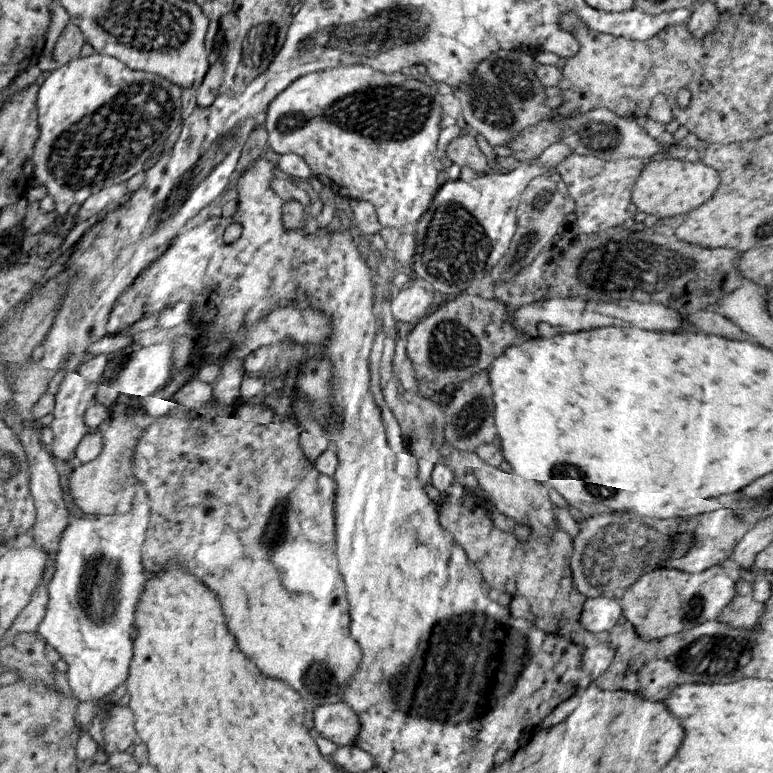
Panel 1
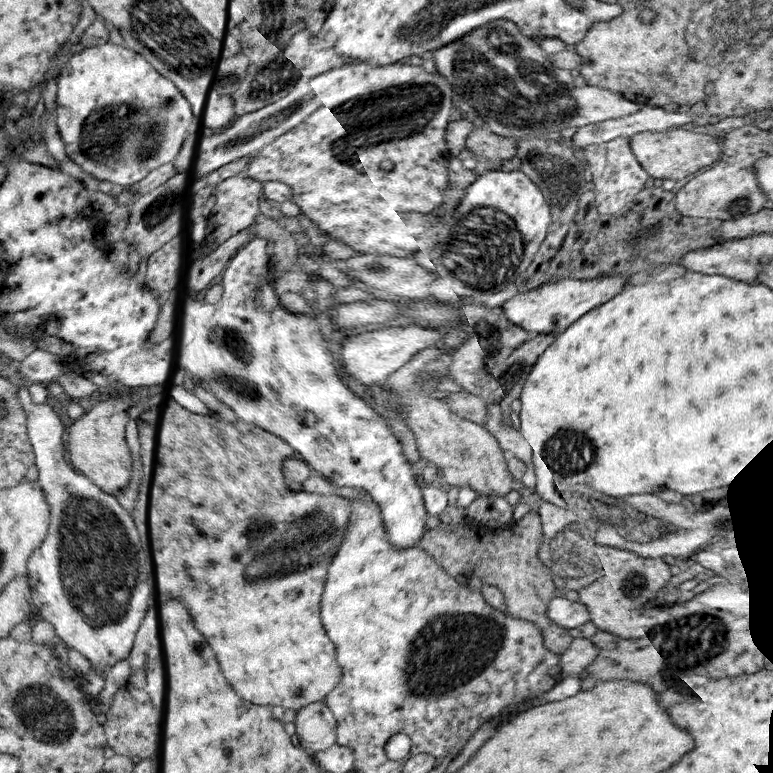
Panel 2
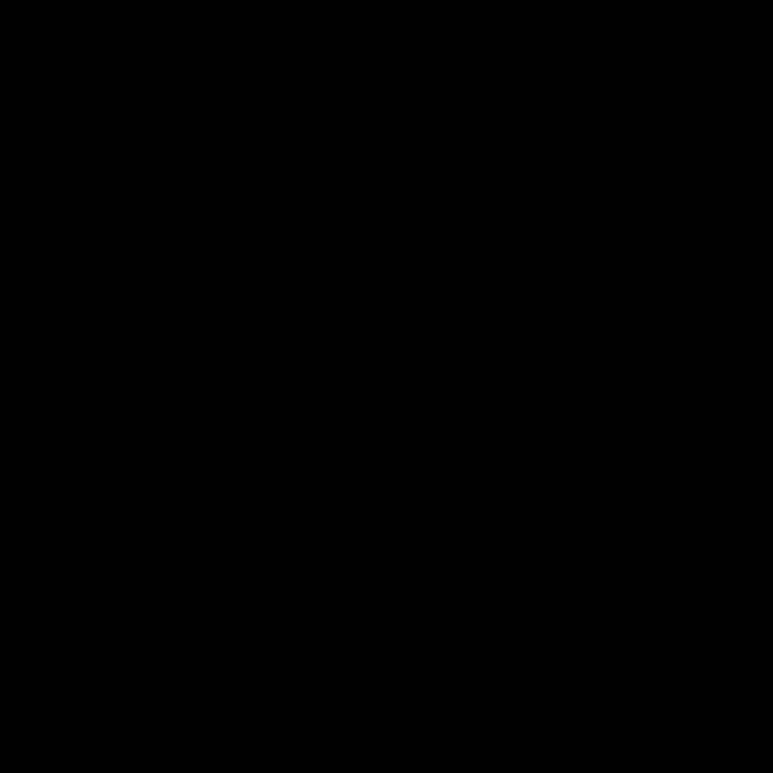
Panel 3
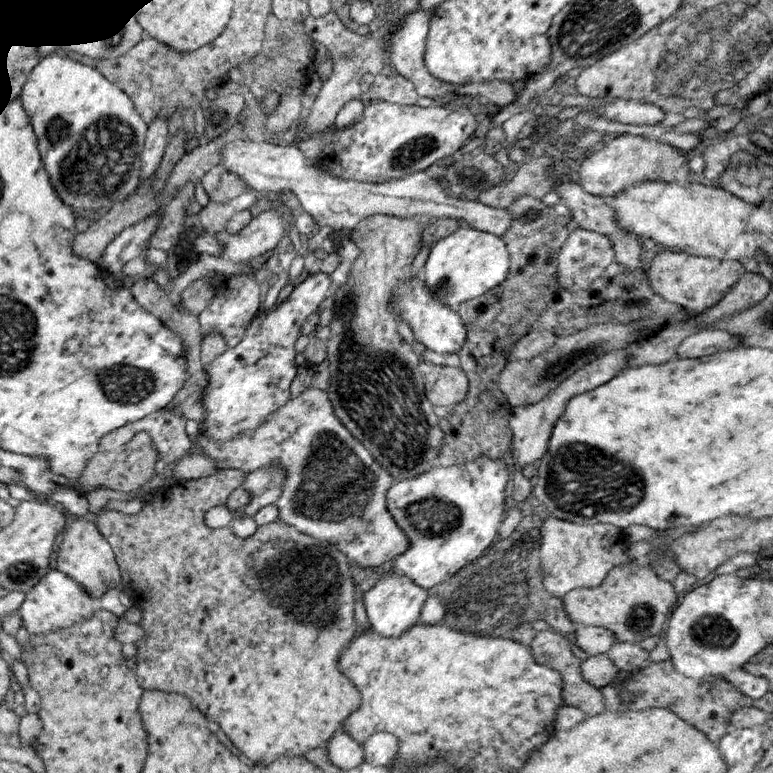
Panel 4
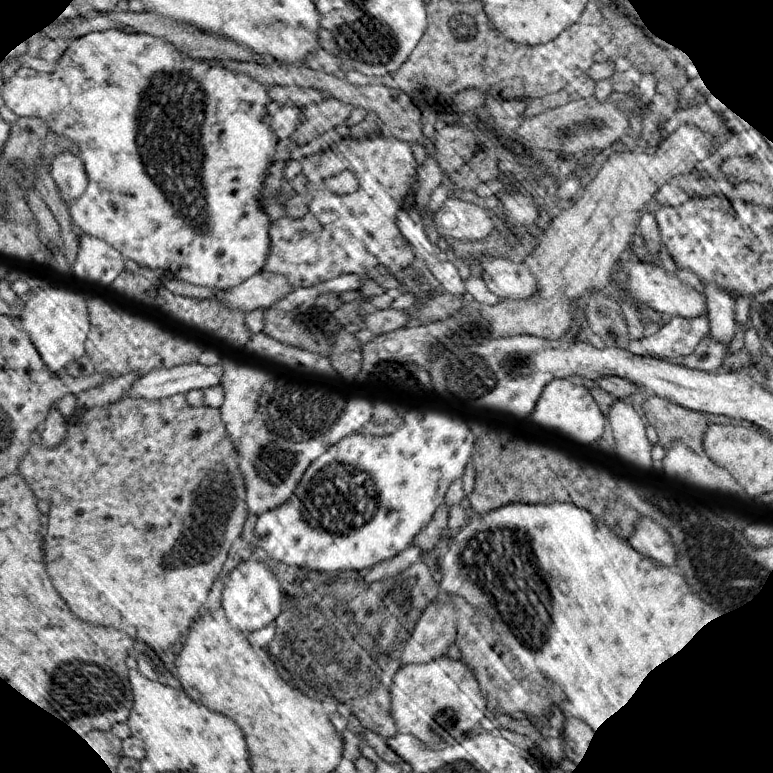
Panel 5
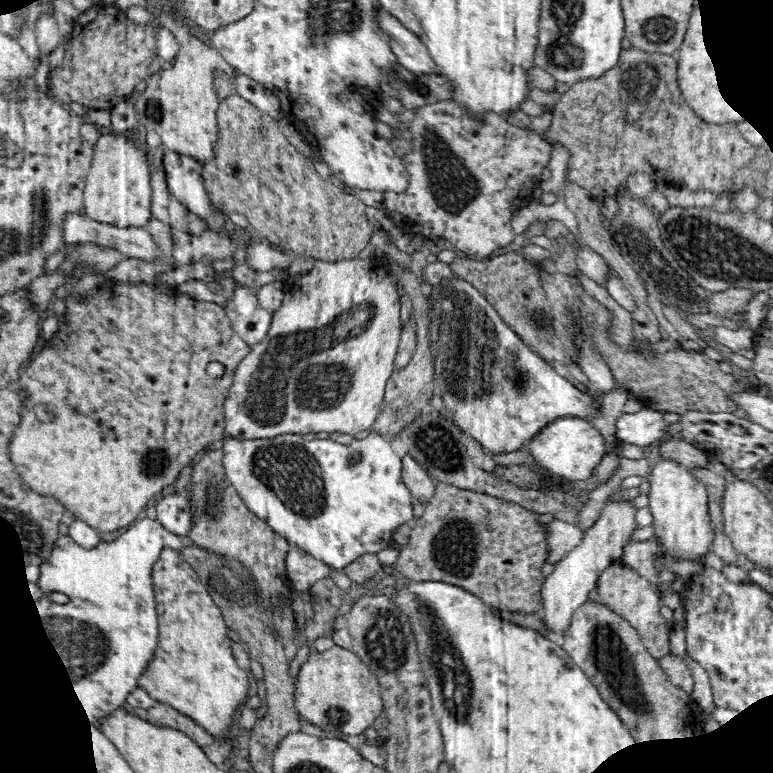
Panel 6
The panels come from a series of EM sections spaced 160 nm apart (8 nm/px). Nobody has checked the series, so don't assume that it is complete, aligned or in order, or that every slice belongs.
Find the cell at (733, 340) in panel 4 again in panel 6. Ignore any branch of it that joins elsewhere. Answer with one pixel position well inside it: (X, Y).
(571, 583)

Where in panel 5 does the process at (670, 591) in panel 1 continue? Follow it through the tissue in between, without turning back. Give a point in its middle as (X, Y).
(437, 702)

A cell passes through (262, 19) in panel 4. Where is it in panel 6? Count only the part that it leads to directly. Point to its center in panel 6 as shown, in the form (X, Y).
(632, 115)

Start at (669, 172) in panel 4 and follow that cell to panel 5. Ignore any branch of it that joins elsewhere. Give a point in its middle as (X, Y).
(757, 464)

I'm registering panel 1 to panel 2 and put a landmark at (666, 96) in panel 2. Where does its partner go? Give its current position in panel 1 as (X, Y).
(665, 108)

